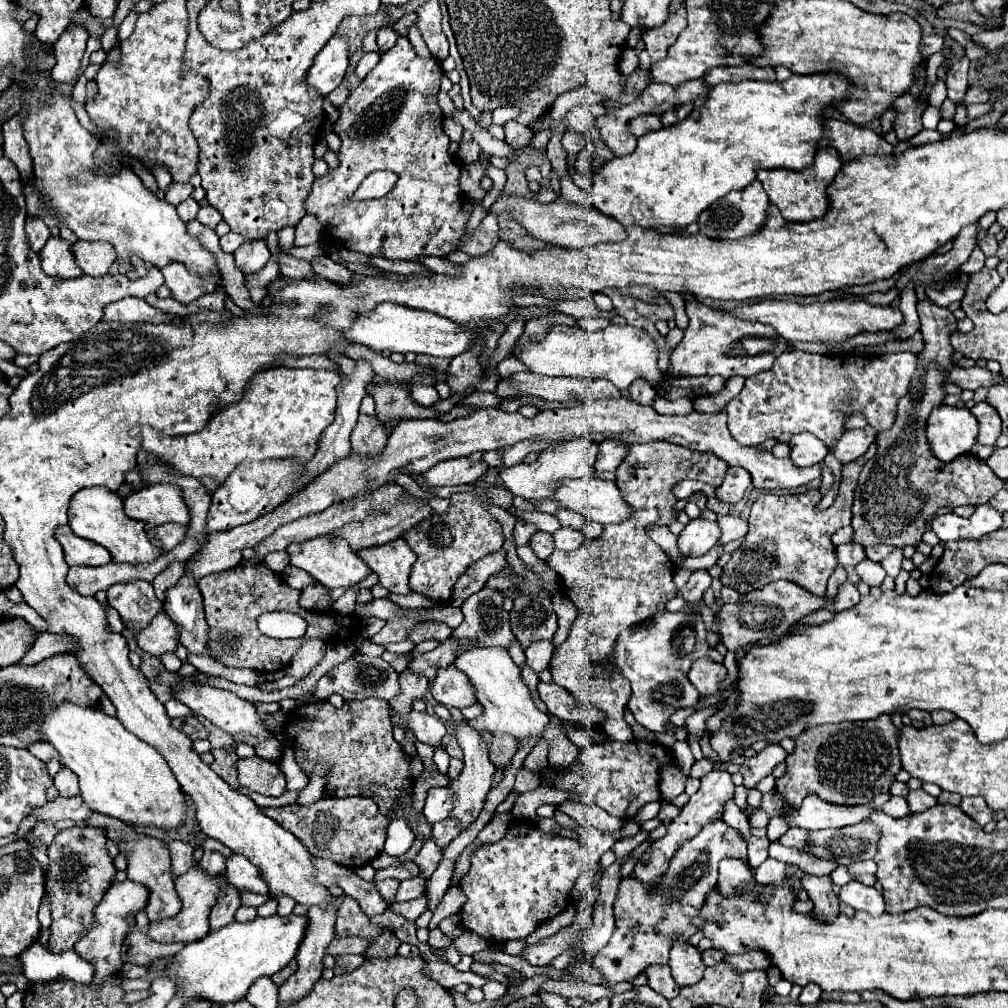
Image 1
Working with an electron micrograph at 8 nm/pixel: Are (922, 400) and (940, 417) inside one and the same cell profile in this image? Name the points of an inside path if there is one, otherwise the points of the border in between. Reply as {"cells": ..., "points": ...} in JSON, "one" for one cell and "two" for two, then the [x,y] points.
{"cells":"two","points":[[944,403],[942,406],[935,408],[927,420],[926,435],[928,445],[931,445],[931,452],[941,462],[946,463],[969,453]]}

